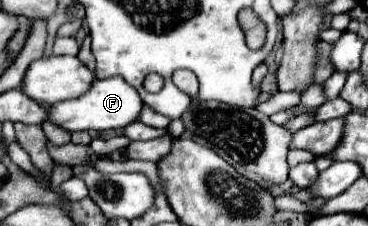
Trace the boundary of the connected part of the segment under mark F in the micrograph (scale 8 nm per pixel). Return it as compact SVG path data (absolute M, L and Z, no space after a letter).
M111 76L105 80L95 78L89 92L85 92L79 98L63 100L57 104L51 104L47 110L47 120L67 132L81 132L81 130L111 130L111 128L125 128L133 120L137 120L139 112L143 108L143 100L139 98L137 90L129 86L121 76Z

